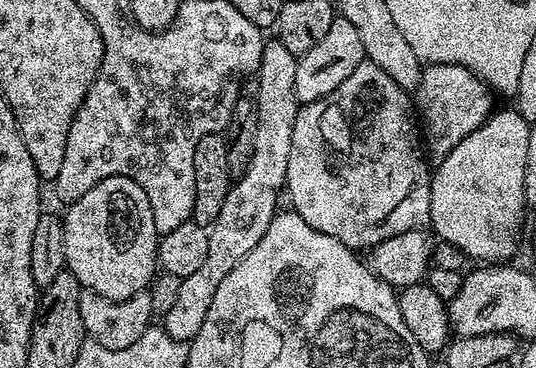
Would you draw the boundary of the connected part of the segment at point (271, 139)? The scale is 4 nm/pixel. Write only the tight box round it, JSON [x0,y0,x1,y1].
[161,39,301,342]

